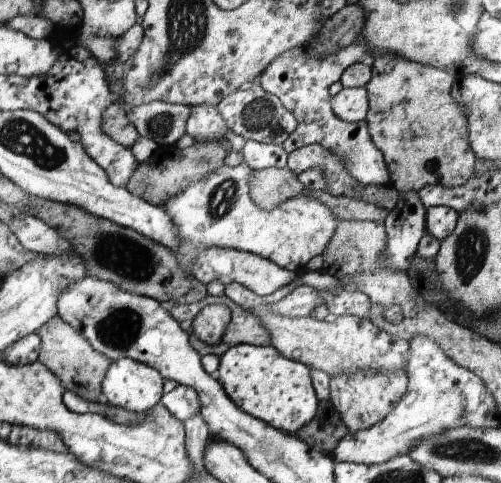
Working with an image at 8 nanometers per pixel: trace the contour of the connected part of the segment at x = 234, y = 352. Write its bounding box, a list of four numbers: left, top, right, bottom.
[217,343,320,434]

